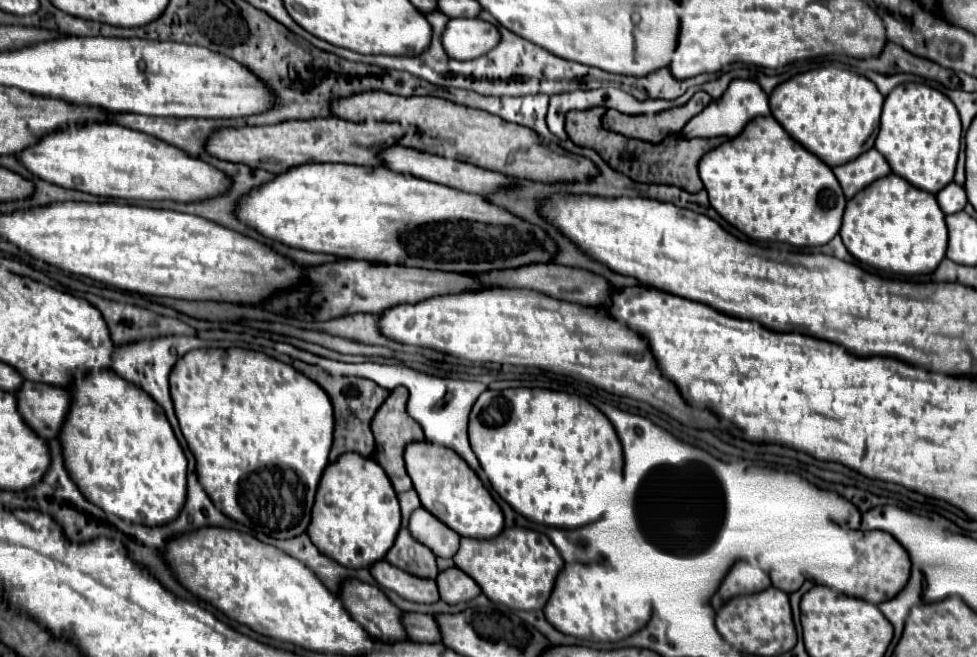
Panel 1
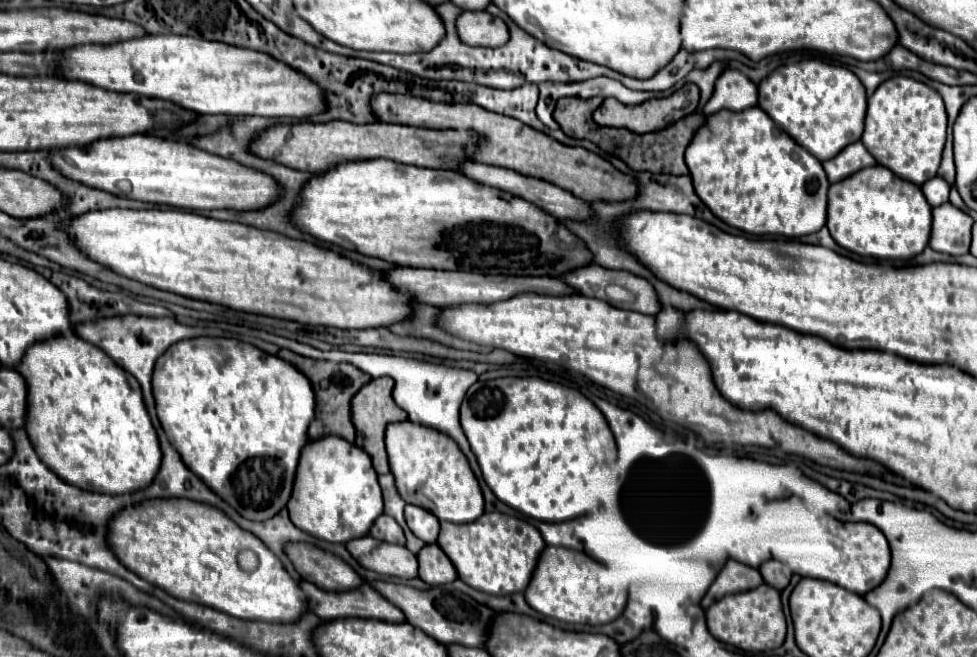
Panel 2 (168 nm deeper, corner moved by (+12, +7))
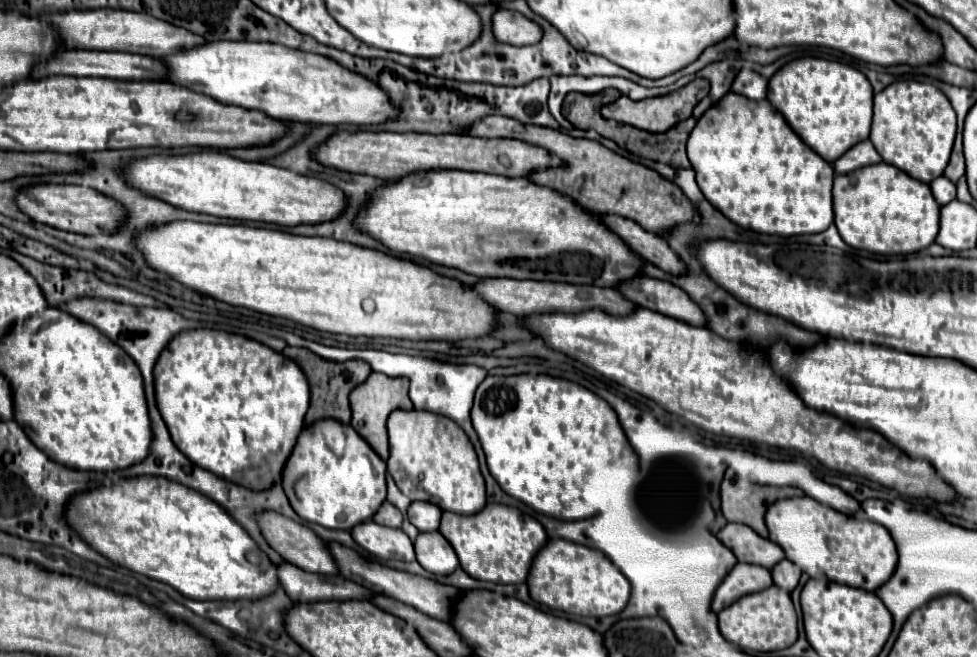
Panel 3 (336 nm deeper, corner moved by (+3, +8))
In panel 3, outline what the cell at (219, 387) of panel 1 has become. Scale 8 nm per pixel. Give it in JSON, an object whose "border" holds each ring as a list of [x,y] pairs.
{"border":[[[212,329],[184,331],[174,337],[158,357],[154,387],[162,419],[168,431],[172,431],[176,447],[190,461],[250,491],[268,491],[282,483],[284,465],[304,429],[304,417],[310,407],[310,385],[292,359],[244,335]]]}

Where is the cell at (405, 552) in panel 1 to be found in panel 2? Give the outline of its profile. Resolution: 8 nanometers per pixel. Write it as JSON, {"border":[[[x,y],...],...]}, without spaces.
{"border":[[[381,514],[375,522],[373,522],[373,528],[369,530],[369,534],[377,540],[383,540],[383,542],[395,542],[395,544],[405,544],[405,536],[403,536],[403,530],[401,526],[387,514]]]}

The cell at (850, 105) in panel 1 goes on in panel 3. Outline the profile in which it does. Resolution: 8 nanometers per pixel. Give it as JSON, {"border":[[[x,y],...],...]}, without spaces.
{"border":[[[802,57],[786,63],[770,77],[768,83],[768,101],[784,115],[796,135],[800,135],[810,149],[818,151],[818,155],[830,163],[862,139],[868,139],[873,97],[872,85],[864,73],[848,65],[816,57]]]}

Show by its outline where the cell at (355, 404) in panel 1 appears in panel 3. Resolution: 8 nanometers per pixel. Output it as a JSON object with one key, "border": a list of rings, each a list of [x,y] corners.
{"border":[[[286,347],[282,351],[286,357],[294,359],[302,371],[308,377],[310,383],[310,411],[306,413],[306,425],[320,421],[320,419],[336,419],[344,425],[350,425],[350,403],[348,403],[348,395],[352,389],[356,389],[358,385],[362,385],[372,369],[368,363],[354,359],[354,361],[344,361],[344,363],[334,363],[334,361],[326,361],[318,355],[314,355],[308,349],[300,349],[300,347]]]}

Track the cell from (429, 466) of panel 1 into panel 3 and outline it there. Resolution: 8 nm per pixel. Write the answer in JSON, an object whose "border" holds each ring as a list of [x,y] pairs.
{"border":[[[394,411],[388,419],[388,473],[412,501],[438,505],[442,511],[474,515],[486,505],[486,485],[476,451],[466,433],[448,417],[428,411]]]}

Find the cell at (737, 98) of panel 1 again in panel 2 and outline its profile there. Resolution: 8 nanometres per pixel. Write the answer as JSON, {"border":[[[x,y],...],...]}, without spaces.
{"border":[[[725,70],[717,84],[711,100],[703,108],[705,114],[717,112],[717,110],[733,110],[741,112],[745,108],[751,108],[757,104],[757,86],[739,70]]]}

